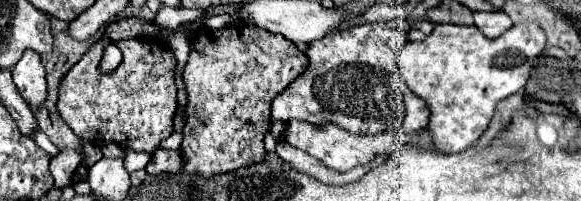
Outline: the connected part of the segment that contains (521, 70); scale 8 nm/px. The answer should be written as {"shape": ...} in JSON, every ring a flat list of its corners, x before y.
{"shape":[[535,23,515,24,495,40,485,38,477,26,435,24,431,36,427,36,423,42,407,42,399,50,397,64,407,86,419,98,423,98,431,110,429,128,433,130,433,144,443,152,461,152,469,146,475,146,475,142,487,130,499,100,525,90,533,62,545,48,547,48,546,36]]}

